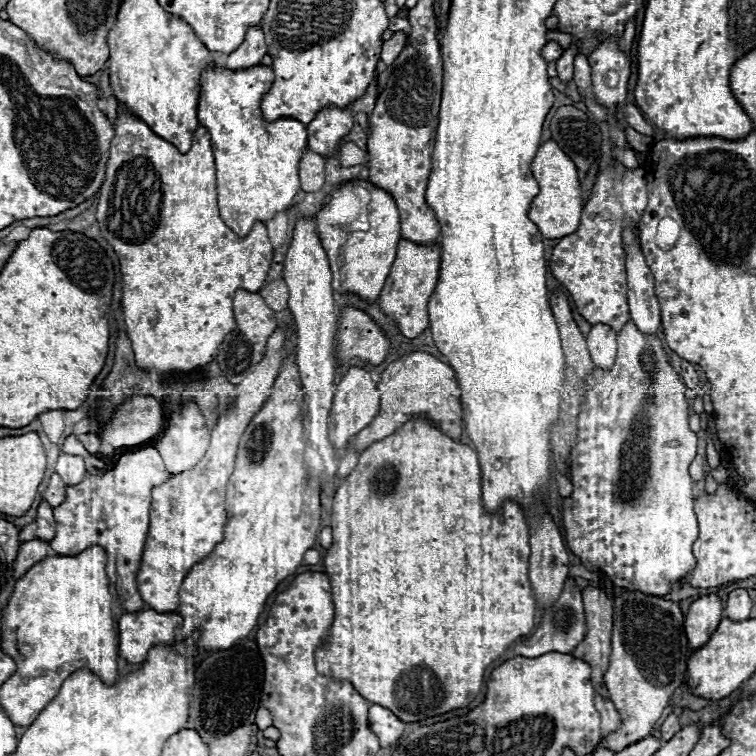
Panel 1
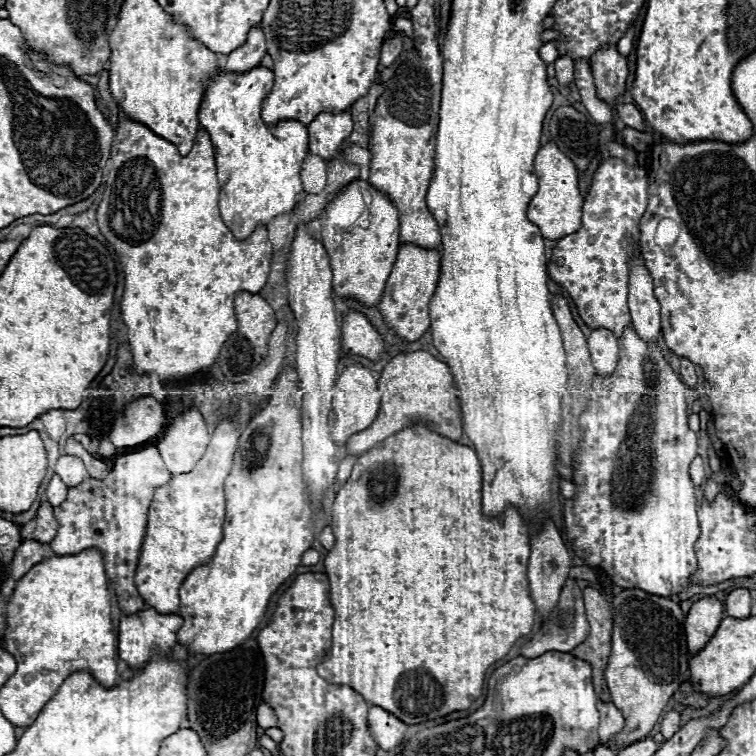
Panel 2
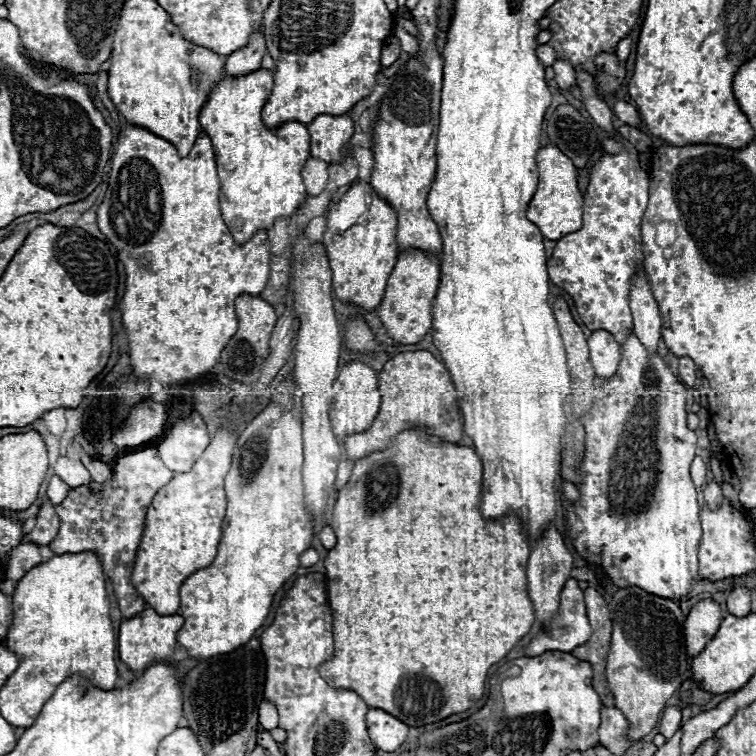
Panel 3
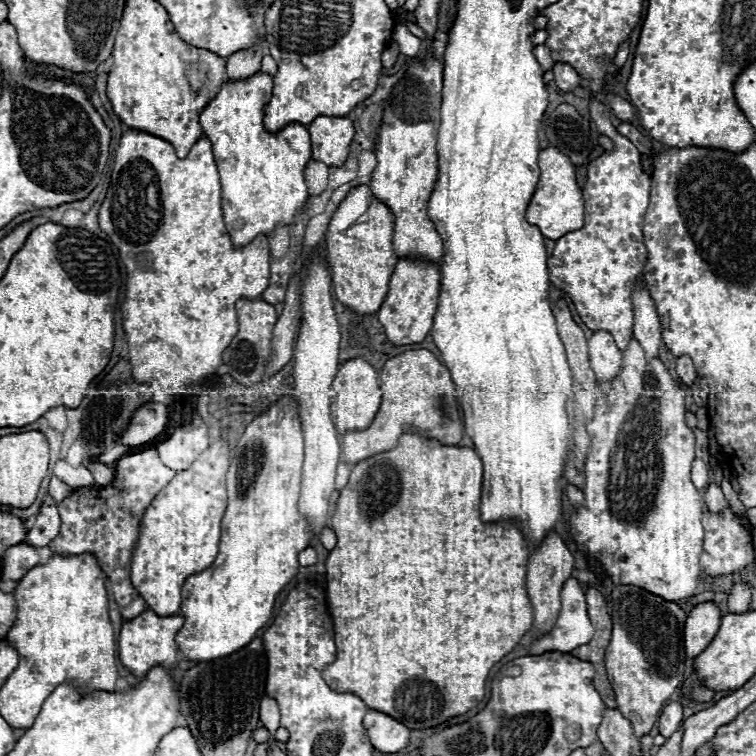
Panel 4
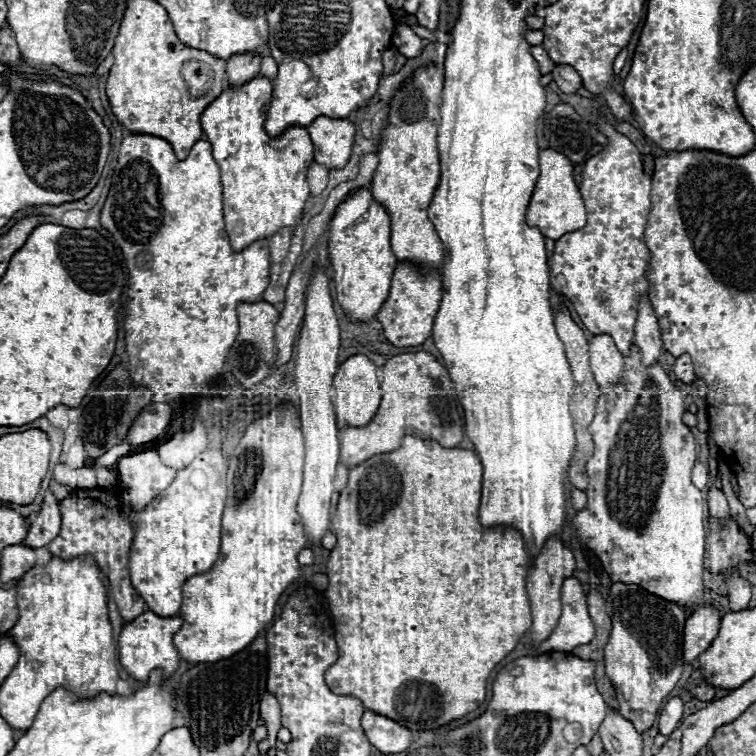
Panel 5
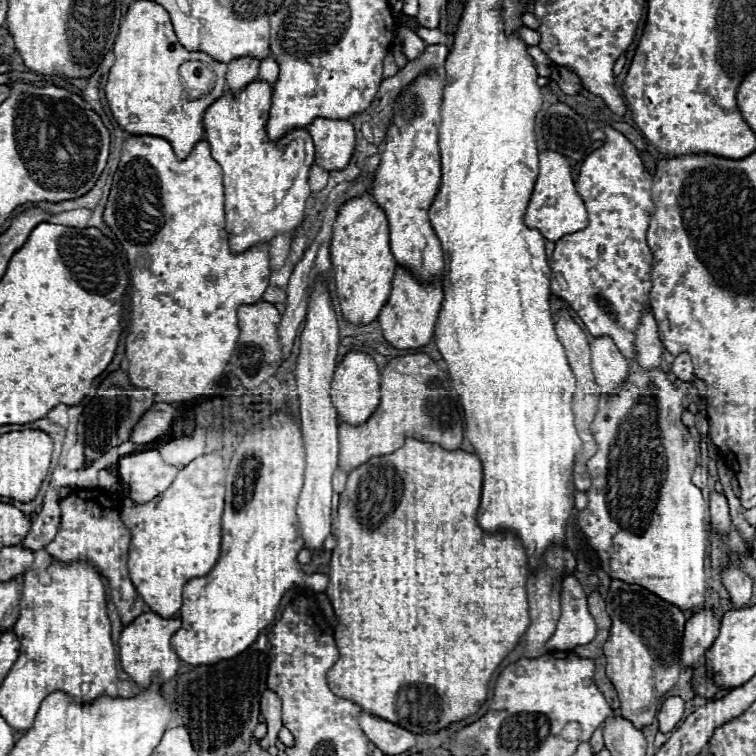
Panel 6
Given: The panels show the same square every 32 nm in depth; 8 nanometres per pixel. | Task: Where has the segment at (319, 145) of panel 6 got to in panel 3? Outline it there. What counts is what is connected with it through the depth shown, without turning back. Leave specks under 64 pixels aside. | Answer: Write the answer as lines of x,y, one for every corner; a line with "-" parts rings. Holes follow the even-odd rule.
318,114
310,124
310,154
332,164
344,160
348,150
348,140
354,132
354,122
348,114
332,116

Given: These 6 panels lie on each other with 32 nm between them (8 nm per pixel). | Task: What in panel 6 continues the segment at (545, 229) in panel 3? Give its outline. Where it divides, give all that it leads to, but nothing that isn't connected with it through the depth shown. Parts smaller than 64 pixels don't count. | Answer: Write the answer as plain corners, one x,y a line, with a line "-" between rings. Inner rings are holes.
552,150
540,152
540,174
534,184
534,192
532,192
524,222
528,228
536,228
544,238
552,242
558,242
562,236
586,228
588,224
586,208
580,194
576,192
576,186
572,180
572,166
562,154

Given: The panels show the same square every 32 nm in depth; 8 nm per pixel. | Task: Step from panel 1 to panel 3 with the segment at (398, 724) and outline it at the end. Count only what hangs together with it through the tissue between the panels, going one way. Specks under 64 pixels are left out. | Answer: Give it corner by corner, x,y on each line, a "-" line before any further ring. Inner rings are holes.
370,708
366,714
366,726
370,732
370,738
374,740
376,748
384,752
394,752
398,750
408,734
408,726
394,718
392,714
380,710
380,708

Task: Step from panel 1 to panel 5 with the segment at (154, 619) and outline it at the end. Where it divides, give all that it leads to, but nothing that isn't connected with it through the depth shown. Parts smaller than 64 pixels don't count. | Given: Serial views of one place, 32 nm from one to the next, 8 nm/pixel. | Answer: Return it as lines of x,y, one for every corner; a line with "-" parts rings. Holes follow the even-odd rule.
144,612
132,622
124,624
118,646
120,646
120,664
128,670
132,678
138,682
146,682
148,674
154,668
162,668
166,676
172,676
174,670
178,668
178,650
172,642
174,634
182,628
182,618
180,616
170,616
170,618
160,618
154,612

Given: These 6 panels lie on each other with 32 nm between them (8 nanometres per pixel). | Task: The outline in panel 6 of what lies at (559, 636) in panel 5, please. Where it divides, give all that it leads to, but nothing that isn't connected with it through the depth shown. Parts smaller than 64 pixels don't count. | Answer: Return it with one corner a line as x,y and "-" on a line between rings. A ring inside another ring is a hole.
566,576
562,582
562,616
556,632
548,638
544,648
552,650
574,650
576,646
588,644
596,636
594,618
588,612
586,594
574,576

